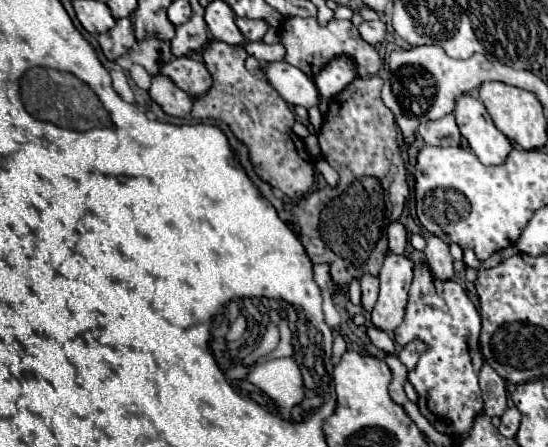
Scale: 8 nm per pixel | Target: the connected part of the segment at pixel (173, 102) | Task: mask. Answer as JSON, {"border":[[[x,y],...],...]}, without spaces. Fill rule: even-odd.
{"border":[[[163,74],[153,76],[149,94],[171,116],[183,118],[193,108],[193,100],[181,88],[177,88],[169,76],[163,76]]]}

